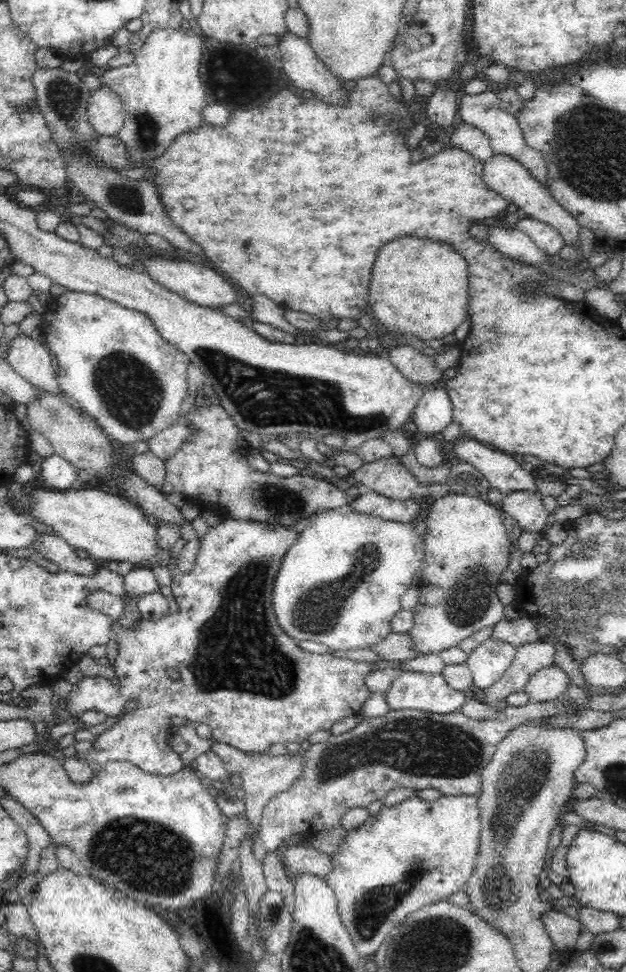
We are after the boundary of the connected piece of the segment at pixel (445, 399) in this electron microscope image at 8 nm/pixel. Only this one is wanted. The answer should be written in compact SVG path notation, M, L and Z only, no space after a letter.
M444 386L431 387L422 392L411 418L418 428L418 436L442 436L453 420L453 404Z

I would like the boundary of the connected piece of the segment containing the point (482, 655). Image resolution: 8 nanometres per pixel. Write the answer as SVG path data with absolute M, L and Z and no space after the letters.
M488 638L467 655L473 684L486 690L498 682L514 660L517 647Z

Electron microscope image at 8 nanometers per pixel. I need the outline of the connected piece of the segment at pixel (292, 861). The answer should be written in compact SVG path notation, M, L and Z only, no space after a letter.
M293 845L284 853L285 864L295 876L298 873L310 873L320 878L330 874L330 855L321 853L310 846Z

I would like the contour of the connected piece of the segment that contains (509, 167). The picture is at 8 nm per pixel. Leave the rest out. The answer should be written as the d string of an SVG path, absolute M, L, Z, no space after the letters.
M495 154L488 160L483 161L482 178L490 189L504 197L508 202L516 204L518 208L526 212L528 217L545 222L555 228L564 237L566 245L575 246L575 243L578 242L579 224L567 210L564 210L554 200L552 193L530 175L530 171L522 163L511 156Z

